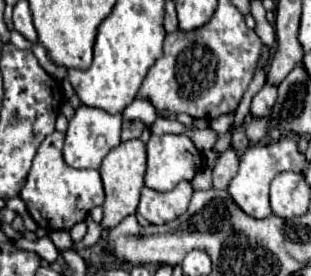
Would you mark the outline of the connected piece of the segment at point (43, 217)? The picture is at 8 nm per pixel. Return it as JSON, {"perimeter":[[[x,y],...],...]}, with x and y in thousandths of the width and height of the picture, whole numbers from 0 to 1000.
{"perimeter":[[[167,478],[122,536],[103,616],[90,630],[84,674],[64,696],[96,783],[148,841],[225,833],[238,812],[264,804],[289,761],[315,739],[334,739],[334,681],[315,616],[244,616],[206,587],[199,565],[206,486]]]}

